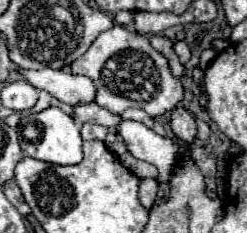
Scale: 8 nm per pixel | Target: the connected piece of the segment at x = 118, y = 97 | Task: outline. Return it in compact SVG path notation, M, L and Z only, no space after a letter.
M122 24L102 32L90 46L90 50L70 64L72 74L84 74L94 80L98 94L96 104L122 114L128 108L142 108L148 116L162 116L178 106L184 98L184 86L172 76L168 60L156 52L148 34L136 34Z

